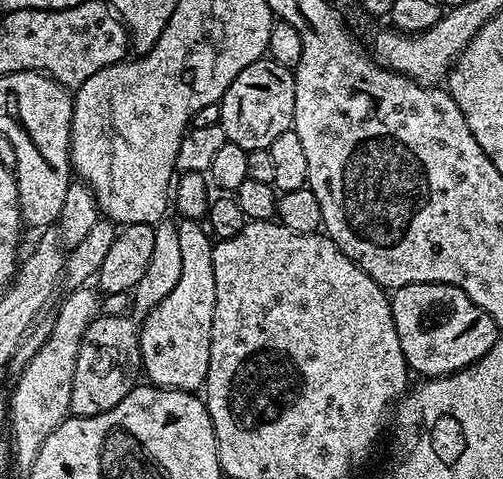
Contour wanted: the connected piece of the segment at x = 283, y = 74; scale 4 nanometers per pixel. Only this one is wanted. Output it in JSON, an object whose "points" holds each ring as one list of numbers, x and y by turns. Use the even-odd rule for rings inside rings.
{"points":[[262,58,251,62,227,86,222,94,221,105,221,129,225,132,225,139,235,146,241,147,250,153,261,149,269,149,271,142,279,138,279,134,290,131,293,127,293,115,295,114,295,78,292,71,279,62]]}

